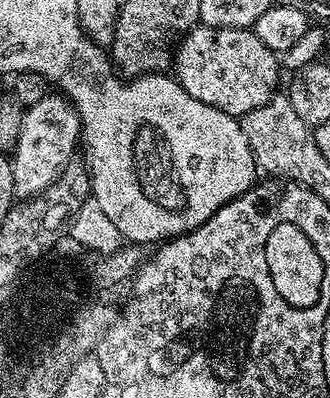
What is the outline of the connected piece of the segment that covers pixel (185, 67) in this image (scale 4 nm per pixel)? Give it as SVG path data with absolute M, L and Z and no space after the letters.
M193 27L181 36L172 55L173 78L189 95L235 117L252 113L274 98L279 90L278 71L279 56L244 27Z

